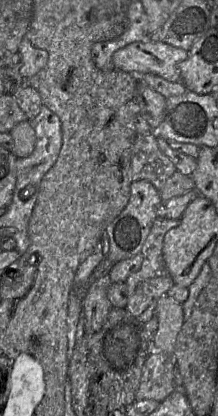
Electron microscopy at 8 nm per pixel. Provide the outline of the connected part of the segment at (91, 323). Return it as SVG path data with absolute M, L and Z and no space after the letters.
M109 279L91 282L83 298L83 315L85 317L85 334L98 332L110 310L113 308L107 297Z

